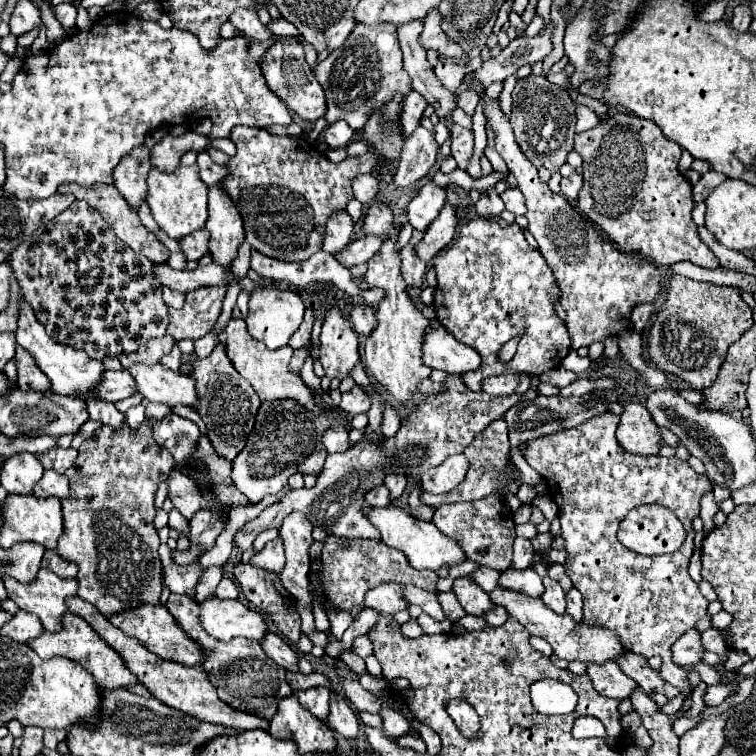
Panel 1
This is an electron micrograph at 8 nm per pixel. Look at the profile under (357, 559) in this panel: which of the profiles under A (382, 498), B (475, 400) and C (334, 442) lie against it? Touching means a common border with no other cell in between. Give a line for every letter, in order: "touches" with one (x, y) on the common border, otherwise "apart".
A: apart
B: touches (365, 538)
C: apart

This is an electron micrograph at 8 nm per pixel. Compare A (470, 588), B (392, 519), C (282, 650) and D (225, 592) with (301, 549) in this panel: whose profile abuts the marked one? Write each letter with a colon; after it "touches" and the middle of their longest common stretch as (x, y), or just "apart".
A: apart
B: apart
C: apart
D: apart

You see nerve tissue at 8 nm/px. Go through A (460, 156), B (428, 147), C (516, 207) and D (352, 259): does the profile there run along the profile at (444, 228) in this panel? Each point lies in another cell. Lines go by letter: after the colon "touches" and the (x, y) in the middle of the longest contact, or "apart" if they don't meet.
A: apart
B: apart
C: apart
D: apart

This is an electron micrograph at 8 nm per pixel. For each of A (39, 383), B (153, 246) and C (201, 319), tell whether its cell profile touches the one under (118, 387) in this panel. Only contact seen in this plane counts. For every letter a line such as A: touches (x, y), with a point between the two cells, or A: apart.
A: apart
B: apart
C: apart

